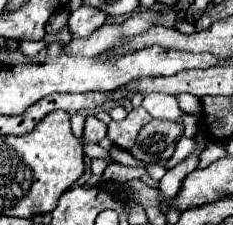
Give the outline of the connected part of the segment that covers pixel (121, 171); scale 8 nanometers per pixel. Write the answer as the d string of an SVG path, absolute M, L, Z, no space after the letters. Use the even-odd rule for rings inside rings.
M117 161L109 163L105 173L103 173L103 179L105 181L129 181L129 179L140 179L148 186L157 189L159 182L151 181L151 177L147 172L147 167L129 167L127 165L121 165Z

